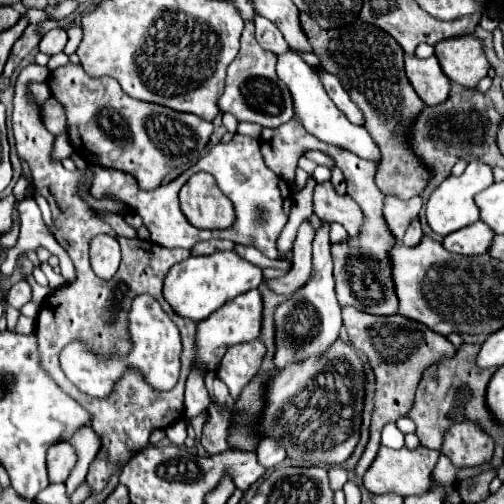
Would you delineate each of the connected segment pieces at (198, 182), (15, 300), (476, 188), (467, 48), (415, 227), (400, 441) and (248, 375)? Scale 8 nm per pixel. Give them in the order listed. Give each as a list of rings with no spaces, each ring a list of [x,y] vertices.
[[[194,174],[180,190],[180,208],[196,228],[220,230],[236,220],[232,202],[220,192],[210,174]]]
[[[20,280],[18,284],[14,284],[10,288],[10,292],[6,294],[6,304],[14,306],[14,308],[22,308],[26,302],[30,302],[32,298],[32,288],[26,280]]]
[[[470,162],[462,176],[448,176],[428,198],[426,202],[426,222],[428,226],[440,234],[448,236],[454,230],[460,230],[464,226],[470,226],[478,222],[478,208],[474,204],[474,196],[482,190],[486,190],[492,184],[492,168],[480,162]]]
[[[474,34],[438,42],[434,48],[444,74],[452,82],[478,90],[478,82],[488,74],[490,62],[482,52],[480,40]]]
[[[414,220],[412,224],[410,224],[410,228],[406,230],[406,234],[404,234],[404,238],[402,238],[402,244],[404,246],[418,246],[418,242],[420,242],[420,238],[422,238],[424,234],[422,234],[422,228],[420,228],[420,222],[418,220]]]
[[[396,424],[384,426],[382,430],[382,444],[388,448],[404,448],[404,434],[396,428]]]
[[[260,340],[236,344],[226,352],[216,374],[222,382],[226,382],[232,396],[240,396],[240,390],[244,390],[244,386],[248,386],[248,382],[256,376],[264,352],[266,348]]]

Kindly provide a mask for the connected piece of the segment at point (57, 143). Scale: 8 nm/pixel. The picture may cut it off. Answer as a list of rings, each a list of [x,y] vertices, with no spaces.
[[[67,134],[55,136],[52,157],[56,161],[61,161],[65,158],[65,153],[69,153],[69,145],[71,145]]]

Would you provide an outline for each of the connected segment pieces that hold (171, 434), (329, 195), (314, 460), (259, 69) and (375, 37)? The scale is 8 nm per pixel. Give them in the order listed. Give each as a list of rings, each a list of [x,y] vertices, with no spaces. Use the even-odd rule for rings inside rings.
[[[176,422],[168,426],[165,429],[166,437],[171,441],[171,443],[182,446],[184,445],[185,439],[187,438],[187,429],[176,429]]]
[[[324,182],[314,186],[312,202],[312,210],[320,220],[340,222],[350,236],[358,234],[358,228],[362,224],[362,210],[348,194],[340,196],[330,182]]]
[[[336,340],[328,354],[320,358],[308,358],[306,362],[274,370],[274,376],[268,380],[268,406],[264,406],[264,418],[260,418],[260,436],[276,440],[286,450],[288,458],[302,460],[310,466],[342,464],[352,454],[360,436],[362,398],[364,370],[360,358],[352,346]]]
[[[252,20],[246,22],[240,38],[240,52],[236,60],[232,60],[232,64],[228,66],[226,88],[218,100],[218,108],[220,112],[234,114],[238,122],[254,122],[264,128],[276,128],[294,116],[292,96],[276,74],[276,54],[266,52],[256,42]]]
[[[300,14],[300,26],[314,54],[318,54],[320,64],[332,72],[350,92],[352,102],[356,102],[364,114],[366,130],[379,144],[382,160],[375,175],[378,188],[386,196],[396,196],[400,200],[416,196],[426,186],[428,172],[420,160],[410,154],[410,150],[406,150],[404,134],[412,118],[424,108],[424,102],[416,96],[404,74],[404,52],[398,42],[380,28],[364,22],[356,22],[338,30],[322,30],[308,14]]]

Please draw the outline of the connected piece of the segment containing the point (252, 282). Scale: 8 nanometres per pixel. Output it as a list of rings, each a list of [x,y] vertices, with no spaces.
[[[216,252],[210,256],[190,256],[184,262],[178,262],[170,268],[164,280],[164,298],[172,306],[172,310],[184,318],[200,322],[216,312],[224,302],[258,288],[262,282],[262,270],[246,260],[242,260],[236,252]]]

